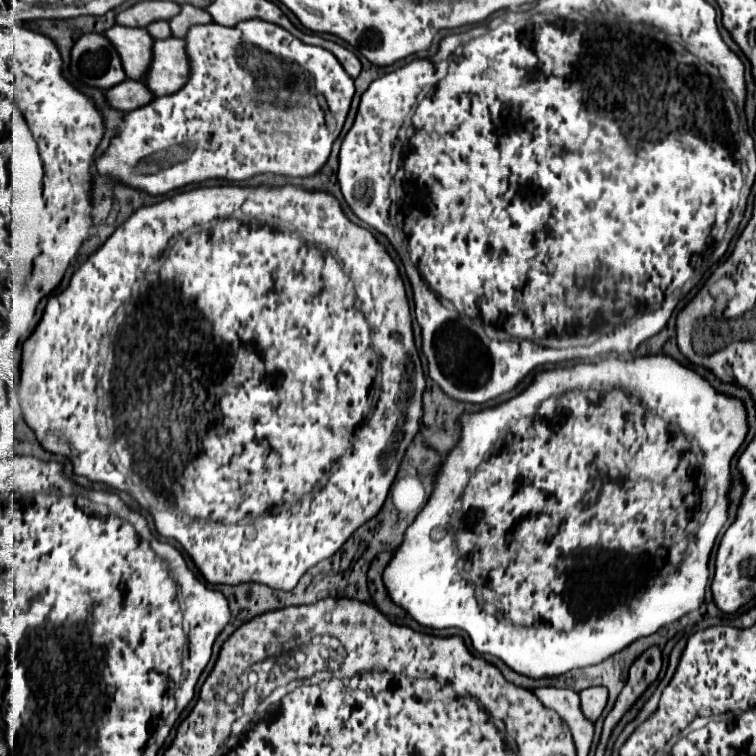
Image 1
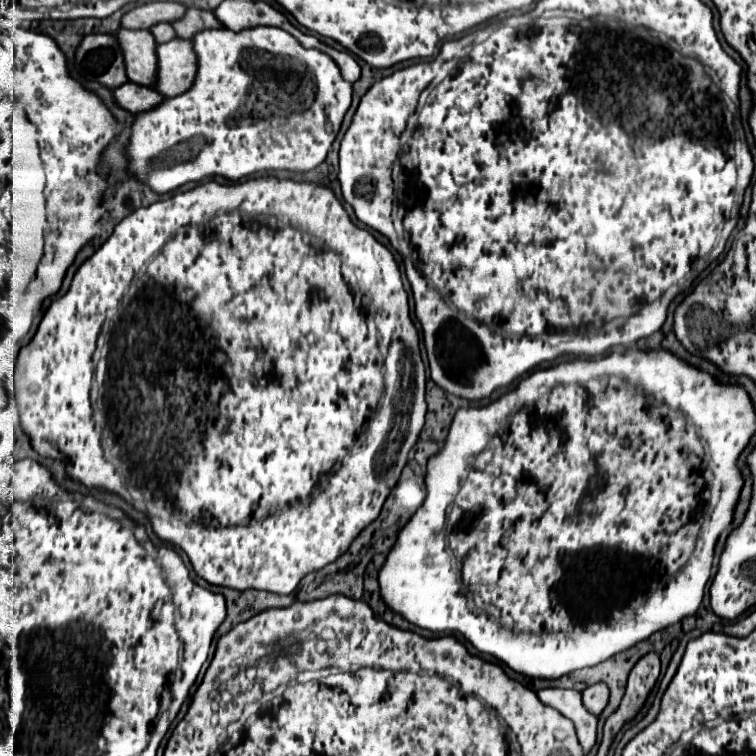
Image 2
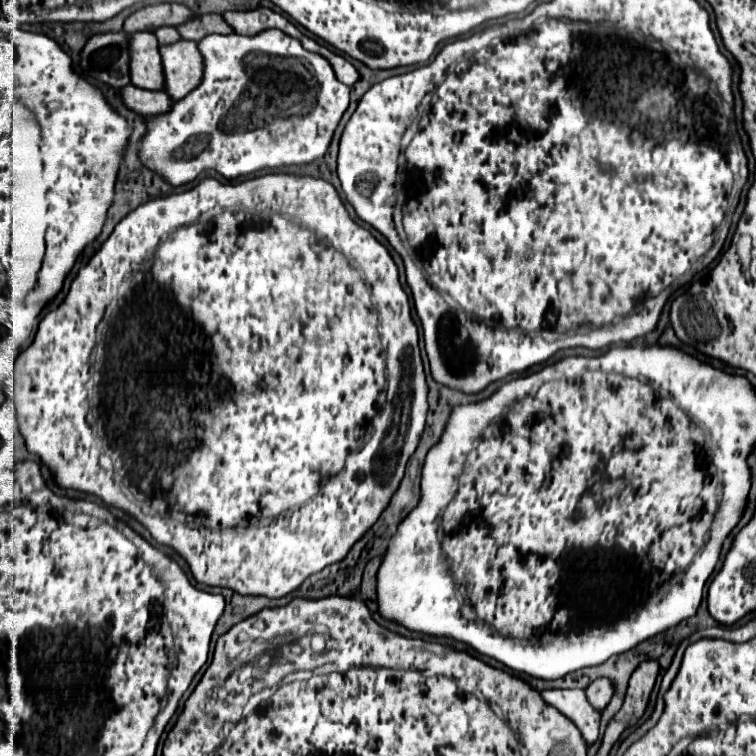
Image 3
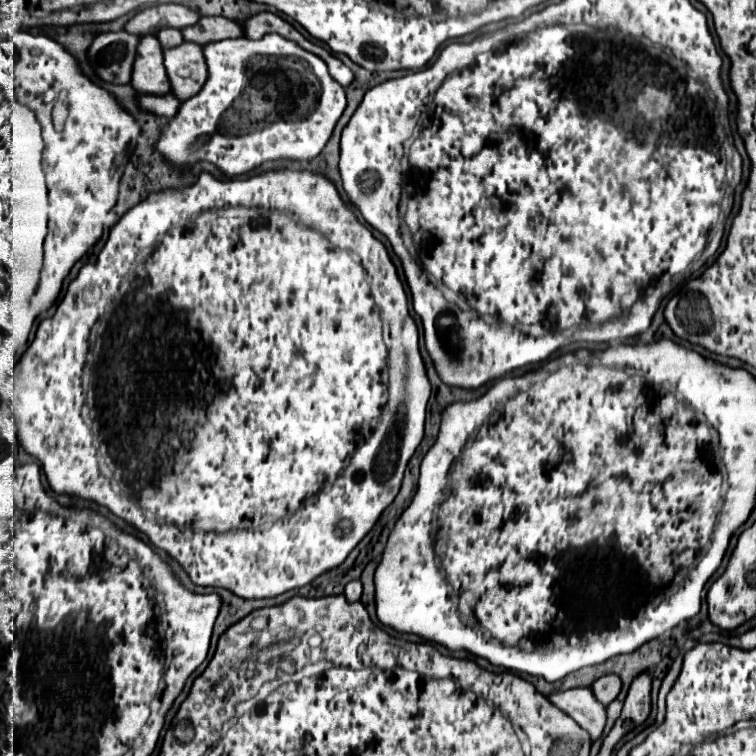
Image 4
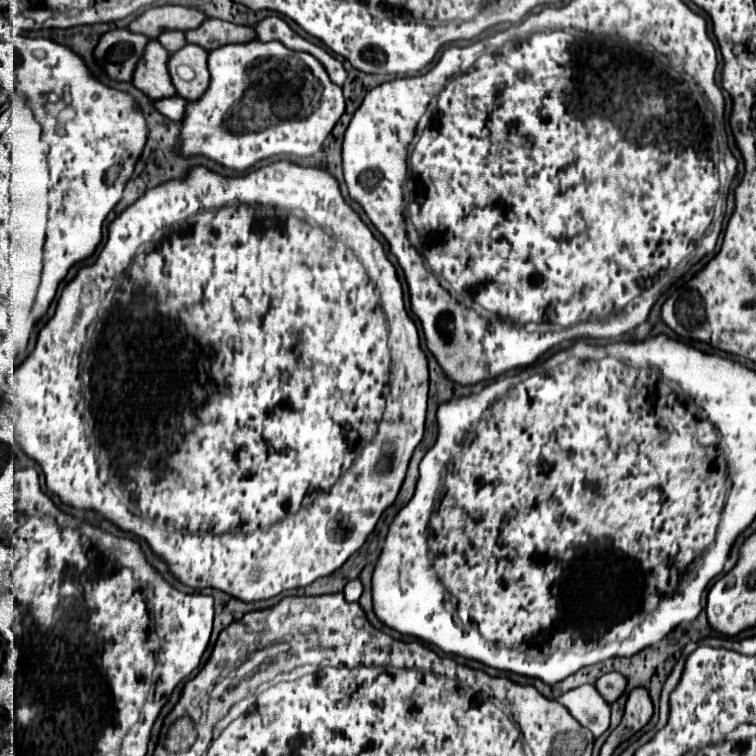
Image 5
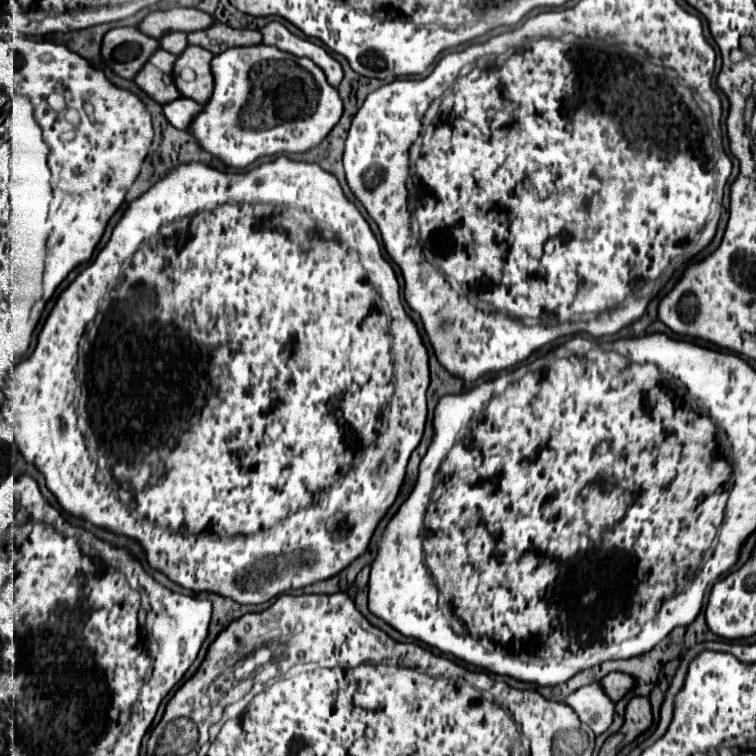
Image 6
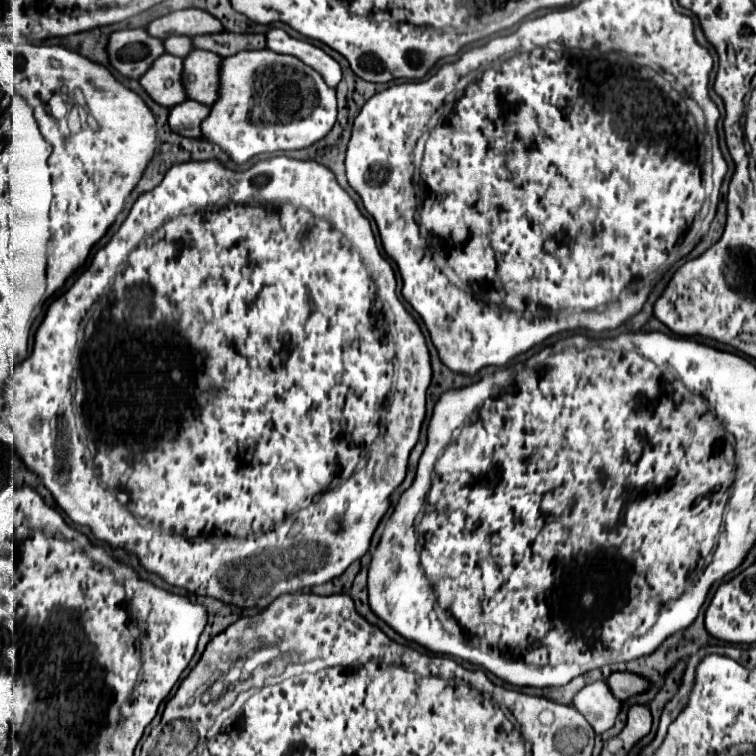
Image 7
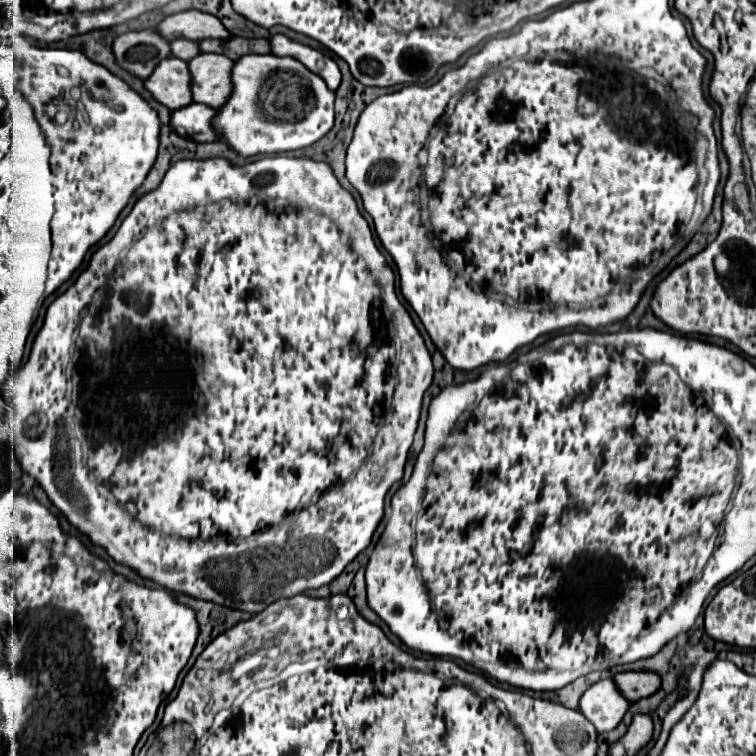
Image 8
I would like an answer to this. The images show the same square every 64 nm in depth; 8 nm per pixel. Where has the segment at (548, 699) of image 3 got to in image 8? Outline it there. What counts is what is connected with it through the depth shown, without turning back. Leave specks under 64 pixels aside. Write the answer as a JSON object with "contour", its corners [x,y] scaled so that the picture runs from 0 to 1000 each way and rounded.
{"contour":[[[810,897],[783,905],[767,923],[767,942],[788,960],[791,971],[812,966],[823,952],[831,929],[820,921]]]}

